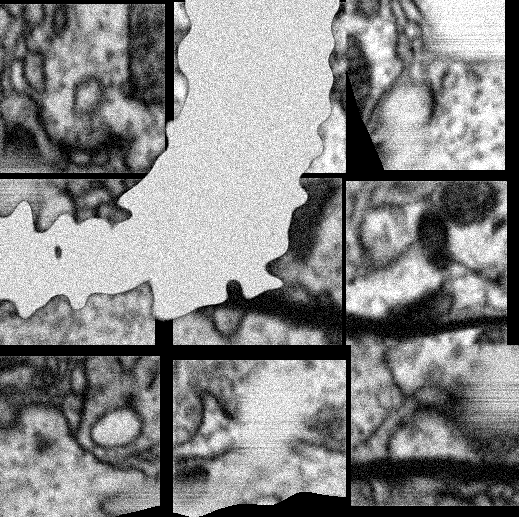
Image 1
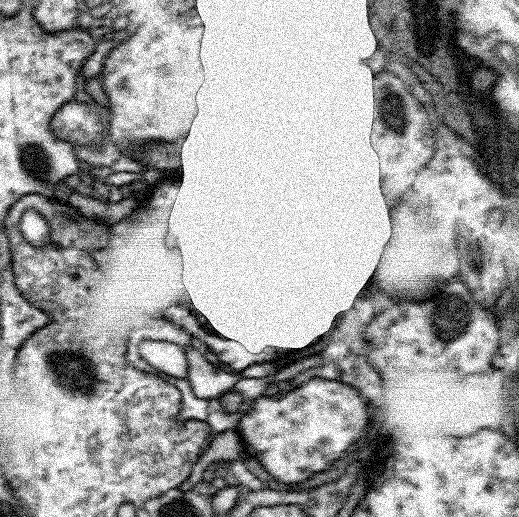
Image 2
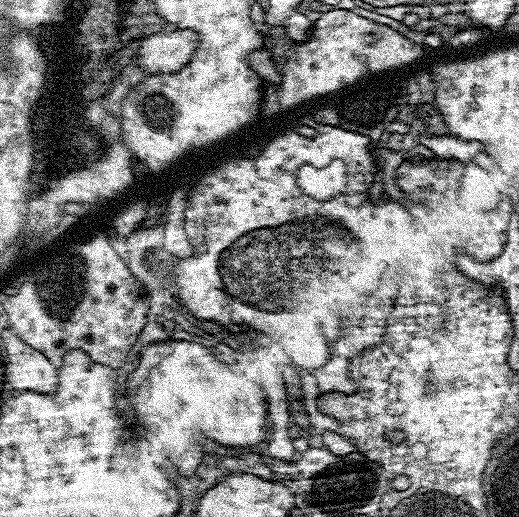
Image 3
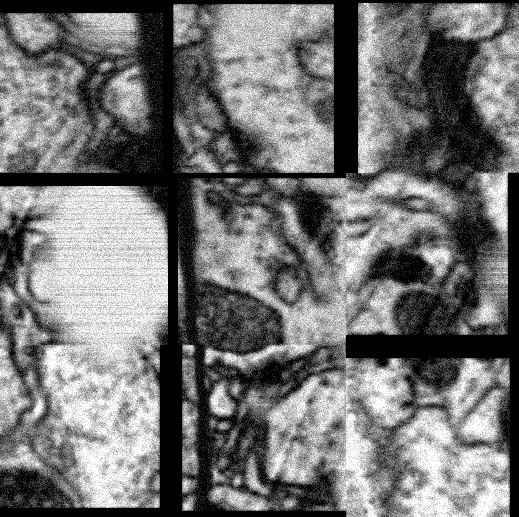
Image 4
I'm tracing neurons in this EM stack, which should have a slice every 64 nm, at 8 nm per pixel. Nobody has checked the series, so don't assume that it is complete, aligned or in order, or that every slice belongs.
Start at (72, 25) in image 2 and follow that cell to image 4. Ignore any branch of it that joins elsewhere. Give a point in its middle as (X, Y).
(29, 24)

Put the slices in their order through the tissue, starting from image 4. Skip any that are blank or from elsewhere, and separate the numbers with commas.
4, 3, 1, 2

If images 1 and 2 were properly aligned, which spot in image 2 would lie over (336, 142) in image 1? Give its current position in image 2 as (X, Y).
(164, 113)

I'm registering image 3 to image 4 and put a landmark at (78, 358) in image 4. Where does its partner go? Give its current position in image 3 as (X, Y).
(466, 309)

